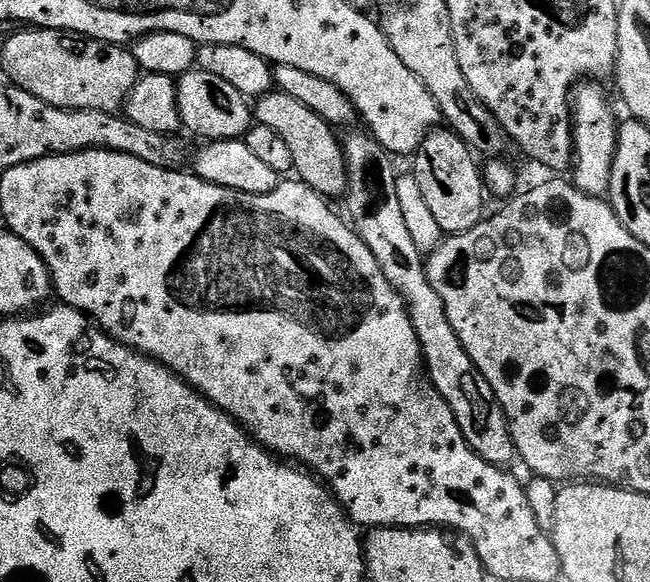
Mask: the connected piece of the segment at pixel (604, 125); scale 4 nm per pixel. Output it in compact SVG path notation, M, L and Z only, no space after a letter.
M596 82L581 83L572 95L572 147L574 149L574 183L588 196L607 197L610 186L610 170L614 166L614 154L618 142L618 119L603 88Z

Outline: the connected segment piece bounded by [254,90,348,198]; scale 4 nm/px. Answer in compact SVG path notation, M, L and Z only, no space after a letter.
M272 90L257 99L254 106L255 123L278 130L290 154L294 154L294 172L319 196L343 197L348 191L348 163L344 157L341 137L335 136L333 125L327 124L318 113L310 110L288 93Z

